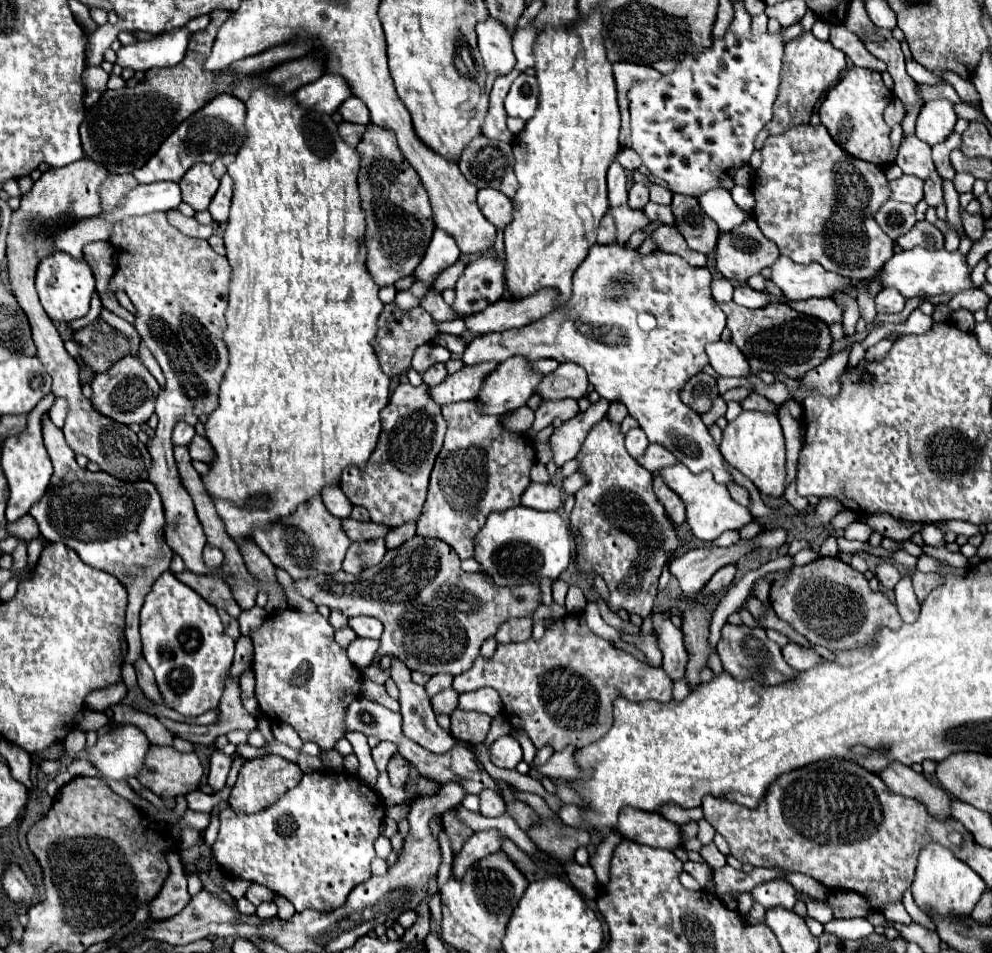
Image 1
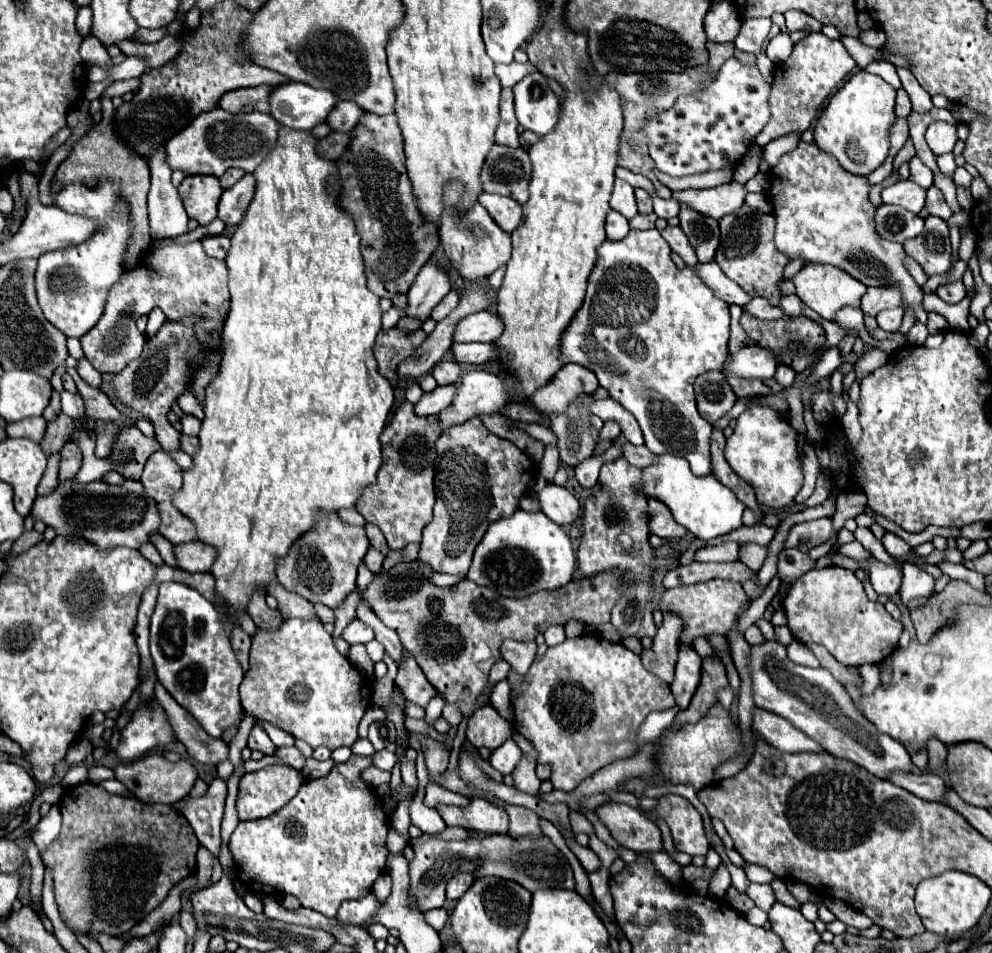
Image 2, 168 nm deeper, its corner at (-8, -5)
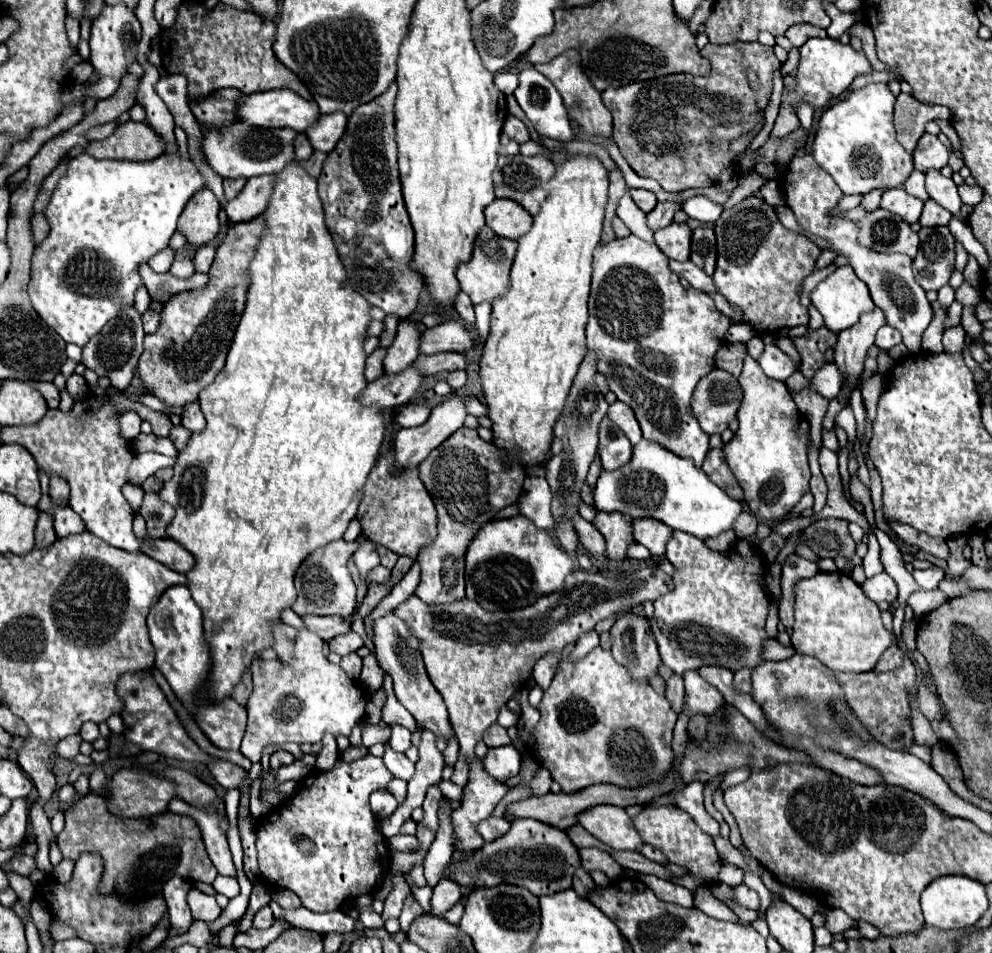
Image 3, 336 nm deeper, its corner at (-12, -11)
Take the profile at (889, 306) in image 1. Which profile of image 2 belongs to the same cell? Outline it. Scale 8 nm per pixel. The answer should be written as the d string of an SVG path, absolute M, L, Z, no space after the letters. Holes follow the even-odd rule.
M891 308L891 310L883 310L877 314L877 324L885 332L897 332L901 326L901 320L903 320L901 308Z

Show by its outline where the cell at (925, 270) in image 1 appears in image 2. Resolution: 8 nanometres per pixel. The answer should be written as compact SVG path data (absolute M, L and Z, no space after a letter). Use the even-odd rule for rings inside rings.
M869 288L861 298L863 316L877 316L881 310L895 308L901 304L899 288Z

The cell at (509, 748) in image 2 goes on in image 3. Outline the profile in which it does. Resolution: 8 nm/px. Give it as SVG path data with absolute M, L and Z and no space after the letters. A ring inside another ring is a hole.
M513 744L489 748L489 754L483 758L483 768L499 782L517 776L519 766L521 766L521 754Z

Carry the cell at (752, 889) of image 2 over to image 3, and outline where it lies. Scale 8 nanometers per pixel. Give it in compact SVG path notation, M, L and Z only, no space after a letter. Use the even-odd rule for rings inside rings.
M745 884L733 888L735 890L735 900L747 908L753 908L753 910L759 910L761 908L761 902L759 902L759 894L751 888L747 888Z

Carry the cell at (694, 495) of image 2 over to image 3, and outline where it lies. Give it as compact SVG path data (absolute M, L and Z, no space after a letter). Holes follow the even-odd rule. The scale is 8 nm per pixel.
M641 440L633 448L633 460L627 466L613 472L603 470L593 496L597 510L617 510L629 514L631 518L657 518L673 530L693 534L701 540L731 530L733 522L743 512L743 504L729 498L721 488L717 488L717 484L713 484L703 470L695 468L691 460L679 458L649 440Z

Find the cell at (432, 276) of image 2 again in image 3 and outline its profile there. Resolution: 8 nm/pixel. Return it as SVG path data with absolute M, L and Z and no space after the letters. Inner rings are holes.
M411 318L401 320L401 324L397 328L397 338L387 348L387 356L383 360L385 374L397 374L403 368L407 368L411 362L415 362L417 356L421 354L419 344L421 344L419 324L413 322Z

